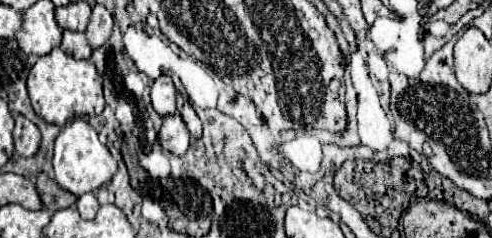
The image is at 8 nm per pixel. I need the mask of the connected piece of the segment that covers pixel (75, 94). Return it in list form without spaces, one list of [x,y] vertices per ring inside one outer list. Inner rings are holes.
[[[61,48],[51,50],[51,54],[41,56],[29,72],[27,90],[37,116],[51,124],[63,126],[67,120],[77,116],[93,116],[101,114],[105,108],[101,76],[91,60],[75,60],[67,56]]]

